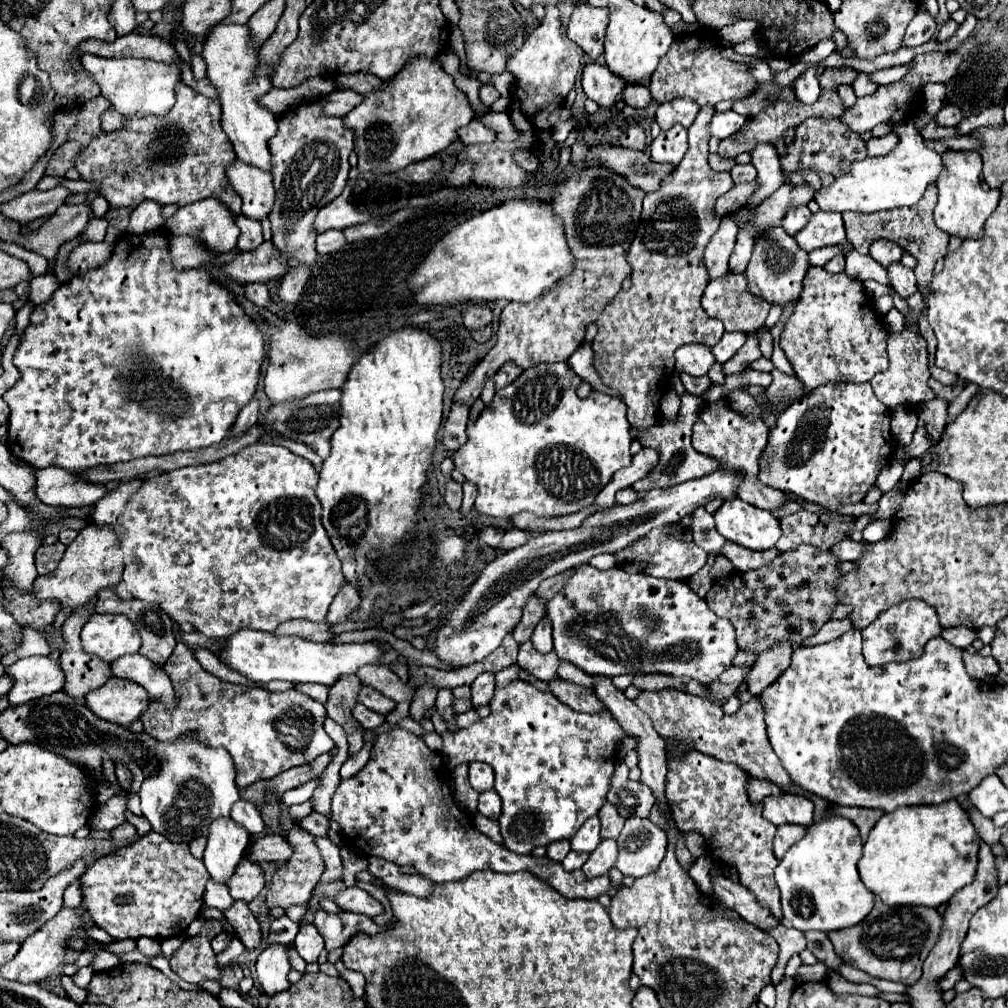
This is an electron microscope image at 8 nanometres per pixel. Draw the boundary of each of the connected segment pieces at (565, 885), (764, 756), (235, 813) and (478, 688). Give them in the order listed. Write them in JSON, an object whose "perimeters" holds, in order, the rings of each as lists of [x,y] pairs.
{"perimeters":[[[[390,730],[378,734],[368,764],[352,778],[342,780],[332,796],[332,818],[344,828],[344,842],[366,856],[386,858],[398,866],[412,866],[420,876],[436,884],[456,882],[472,870],[520,872],[532,870],[544,878],[564,898],[598,898],[610,890],[610,878],[588,880],[582,870],[566,872],[560,862],[516,856],[504,846],[476,832],[468,814],[464,814],[452,796],[452,774],[446,772],[442,754],[434,752],[424,740],[408,730]]],[[[672,688],[662,690],[662,692],[640,692],[634,698],[634,704],[652,718],[656,732],[668,744],[672,742],[692,744],[698,752],[706,756],[740,766],[752,778],[768,780],[776,784],[782,792],[788,792],[788,786],[792,786],[788,772],[784,772],[778,756],[772,752],[772,746],[768,742],[760,698],[752,698],[748,704],[742,704],[740,710],[732,716],[724,714],[722,708],[710,702],[708,698],[692,696],[680,690],[672,690]]],[[[238,800],[232,806],[232,820],[236,820],[236,824],[240,824],[242,828],[246,828],[246,832],[250,836],[260,836],[264,832],[264,822],[260,820],[260,812],[256,810],[256,806],[252,802],[246,800]]],[[[484,672],[480,674],[474,682],[472,682],[472,706],[480,708],[480,706],[488,706],[492,696],[494,696],[494,674],[492,672]]]]}

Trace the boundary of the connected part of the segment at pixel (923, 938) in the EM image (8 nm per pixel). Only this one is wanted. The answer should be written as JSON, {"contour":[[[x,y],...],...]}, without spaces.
{"contour":[[[876,898],[874,910],[860,924],[846,930],[830,932],[828,938],[834,944],[836,956],[840,956],[844,964],[864,970],[874,978],[886,978],[910,986],[920,980],[922,964],[940,938],[940,932],[942,916],[936,908],[886,906],[880,898]]]}

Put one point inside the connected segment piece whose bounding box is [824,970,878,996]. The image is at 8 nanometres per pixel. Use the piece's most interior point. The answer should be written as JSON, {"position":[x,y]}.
{"position":[838,985]}

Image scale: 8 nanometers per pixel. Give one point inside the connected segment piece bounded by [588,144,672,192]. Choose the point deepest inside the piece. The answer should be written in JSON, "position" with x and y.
{"position":[637,168]}

